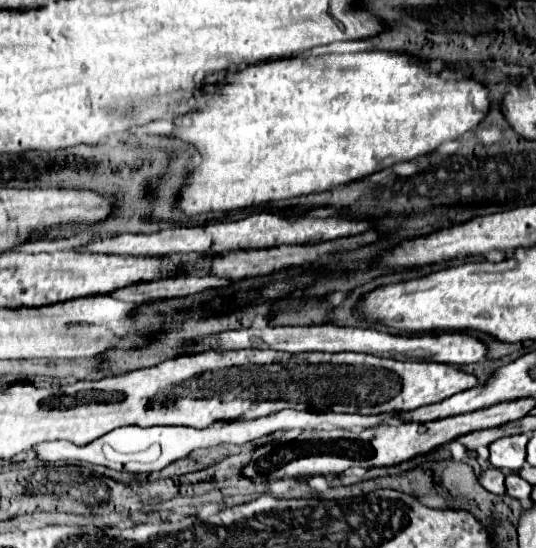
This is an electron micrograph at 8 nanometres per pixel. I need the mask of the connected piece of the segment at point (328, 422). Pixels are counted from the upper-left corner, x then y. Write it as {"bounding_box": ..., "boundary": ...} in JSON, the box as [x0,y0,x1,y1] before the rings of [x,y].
{"bounding_box":[35,410,401,474],"boundary":[[[281,410],[257,420],[231,420],[231,422],[221,422],[221,424],[211,424],[203,430],[199,428],[191,428],[191,426],[149,426],[149,428],[141,428],[141,426],[121,426],[111,430],[109,434],[105,434],[103,438],[97,438],[95,442],[87,444],[87,446],[75,446],[71,442],[59,440],[59,442],[43,442],[39,446],[35,446],[35,452],[41,460],[45,462],[57,462],[57,460],[65,460],[65,462],[91,462],[91,464],[101,464],[113,470],[121,470],[121,472],[129,472],[129,474],[141,474],[141,472],[157,472],[163,470],[165,466],[187,458],[191,452],[195,450],[203,450],[203,448],[215,448],[215,446],[223,446],[223,444],[247,444],[253,442],[257,438],[269,436],[277,430],[307,430],[311,428],[351,428],[351,430],[365,430],[365,428],[373,428],[377,424],[381,424],[385,418],[397,418],[401,412],[387,412],[387,414],[373,414],[373,416],[361,416],[361,414],[309,414],[305,412],[297,412],[297,410]]]}

